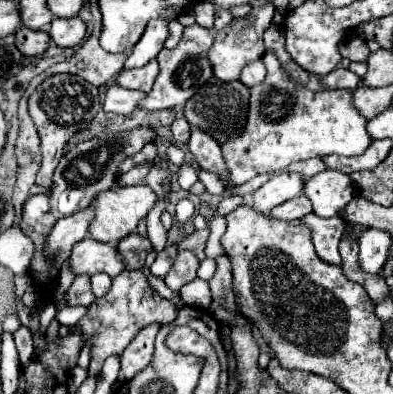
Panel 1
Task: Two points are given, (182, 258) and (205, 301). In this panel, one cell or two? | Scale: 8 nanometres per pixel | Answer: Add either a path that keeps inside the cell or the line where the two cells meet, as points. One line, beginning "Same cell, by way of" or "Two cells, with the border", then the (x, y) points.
Two cells, with the border (178, 292), (183, 285), (190, 283), (197, 276)

